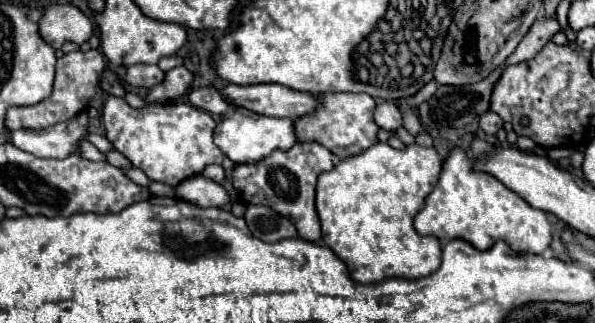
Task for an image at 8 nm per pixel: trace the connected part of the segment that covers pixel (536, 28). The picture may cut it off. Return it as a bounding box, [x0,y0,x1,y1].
[504,16,576,66]

